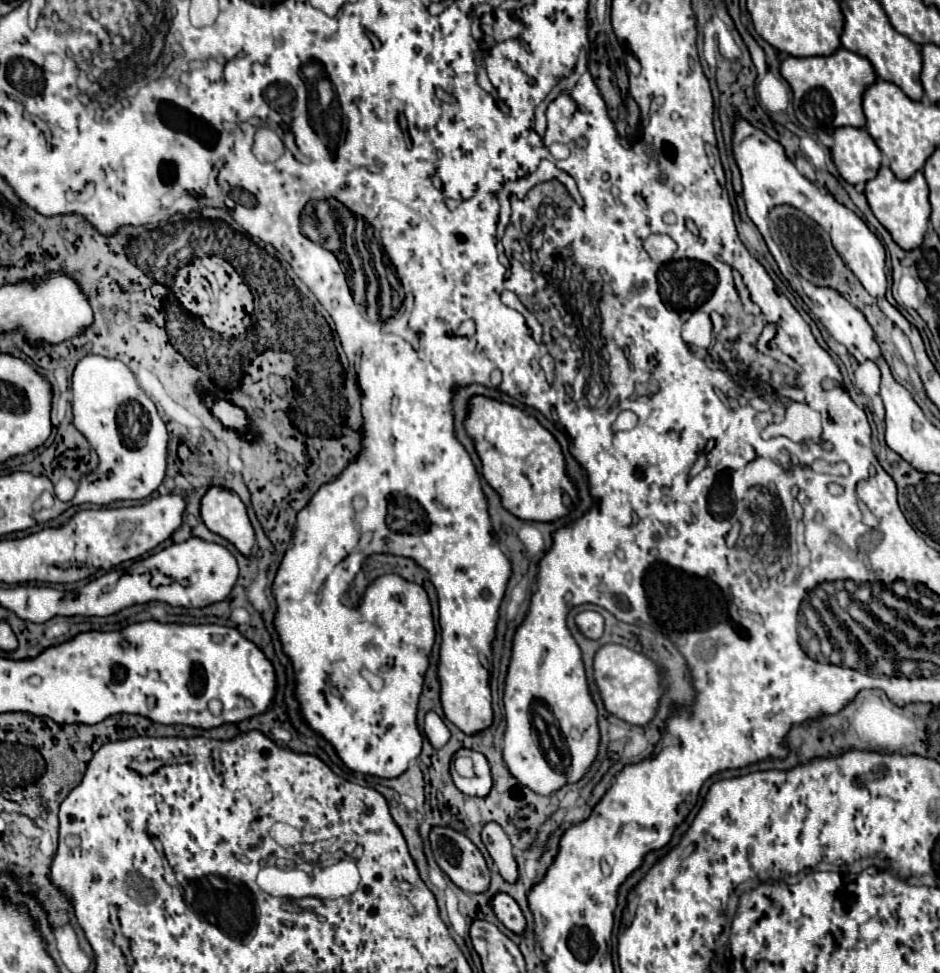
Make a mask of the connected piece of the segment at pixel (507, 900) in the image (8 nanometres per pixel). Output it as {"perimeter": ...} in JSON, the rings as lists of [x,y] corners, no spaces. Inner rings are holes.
{"perimeter":[[[496,893],[492,899],[490,899],[490,905],[498,917],[500,923],[504,923],[504,927],[508,927],[510,931],[514,933],[522,933],[524,931],[524,915],[520,911],[520,907],[516,905],[516,901],[506,895],[506,893]]]}

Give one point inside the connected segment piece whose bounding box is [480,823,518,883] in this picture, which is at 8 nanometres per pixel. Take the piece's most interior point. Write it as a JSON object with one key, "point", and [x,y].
{"point":[493,836]}

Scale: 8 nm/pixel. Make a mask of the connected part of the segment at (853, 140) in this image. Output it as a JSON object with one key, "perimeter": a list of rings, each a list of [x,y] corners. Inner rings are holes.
{"perimeter":[[[842,127],[832,137],[832,159],[846,183],[858,185],[876,177],[882,165],[882,153],[866,129]]]}

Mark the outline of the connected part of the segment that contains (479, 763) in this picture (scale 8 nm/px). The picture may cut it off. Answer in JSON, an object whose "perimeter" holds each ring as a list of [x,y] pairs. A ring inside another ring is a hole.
{"perimeter":[[[460,749],[462,755],[468,755],[472,759],[472,767],[474,767],[474,777],[466,779],[466,777],[460,777],[454,769],[452,769],[452,779],[454,779],[454,785],[466,793],[466,795],[488,795],[490,793],[490,787],[492,787],[492,777],[490,777],[490,767],[486,763],[486,757],[482,753],[476,753],[472,749]]]}

